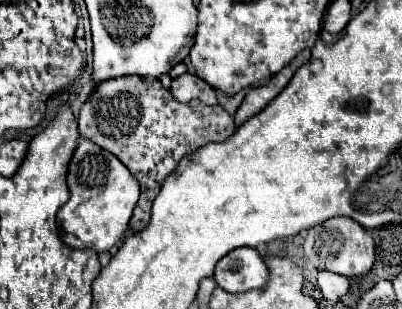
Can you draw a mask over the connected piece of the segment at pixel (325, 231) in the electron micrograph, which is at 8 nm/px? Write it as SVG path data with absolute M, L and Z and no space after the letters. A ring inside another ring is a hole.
M341 216L331 218L319 226L313 226L307 232L303 250L305 250L305 258L315 268L323 266L323 270L343 274L347 278L365 276L373 268L373 262L375 262L375 246L373 246L371 234L359 222L351 218L341 218Z

